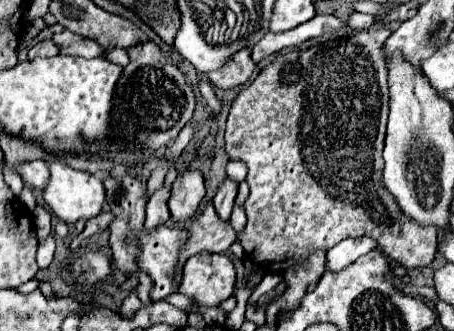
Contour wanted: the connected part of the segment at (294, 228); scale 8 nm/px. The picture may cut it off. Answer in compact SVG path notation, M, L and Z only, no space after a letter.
M368 28L368 30L362 30L362 32L350 34L350 36L328 40L324 44L318 44L318 46L312 46L312 48L306 48L306 50L284 52L270 66L266 66L248 88L244 88L238 94L238 98L232 104L232 110L230 110L230 116L228 116L228 124L226 124L226 152L228 152L230 158L238 158L238 160L244 160L248 164L250 194L248 194L248 198L244 202L246 216L248 216L246 228L240 234L230 232L230 224L220 220L220 216L212 208L212 202L208 202L204 206L204 210L200 212L200 216L194 218L190 222L190 226L186 228L190 236L184 242L184 248L180 248L180 266L184 266L184 262L190 256L198 254L198 252L210 252L210 254L220 252L222 254L234 242L240 242L244 252L260 268L264 268L268 272L284 272L288 266L296 264L298 260L304 260L308 256L308 252L312 252L312 250L324 250L326 252L334 244L338 244L340 240L352 238L352 236L370 236L370 238L374 238L378 242L378 248L390 260L402 264L406 270L428 266L434 260L436 246L438 246L438 230L436 230L436 226L422 226L422 224L416 224L414 220L408 220L408 216L404 216L404 212L400 212L400 206L396 204L394 196L384 188L384 182L382 182L382 166L384 166L382 148L384 148L384 134L386 134L386 120L388 120L388 72L386 72L386 62L384 62L384 50L382 48L384 48L384 42L388 40L390 34L392 34L390 28Z

